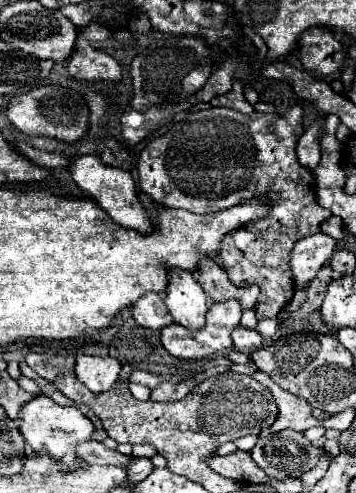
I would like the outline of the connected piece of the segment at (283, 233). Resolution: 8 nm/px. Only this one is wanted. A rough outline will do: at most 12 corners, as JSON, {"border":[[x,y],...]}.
{"border":[[302,108],[192,112],[138,154],[140,190],[196,214],[258,198],[218,264],[294,296],[292,246],[332,216],[296,158]]}

